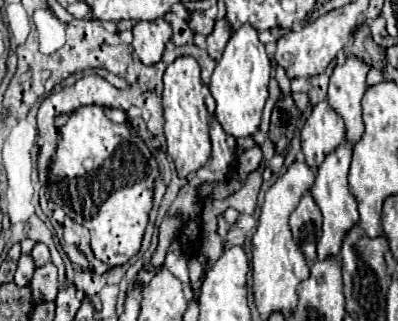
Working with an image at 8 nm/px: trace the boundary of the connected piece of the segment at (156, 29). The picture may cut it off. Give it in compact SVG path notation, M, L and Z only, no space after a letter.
M160 17L160 21L138 21L132 27L132 47L144 65L154 65L160 61L166 43L172 37L172 27Z

